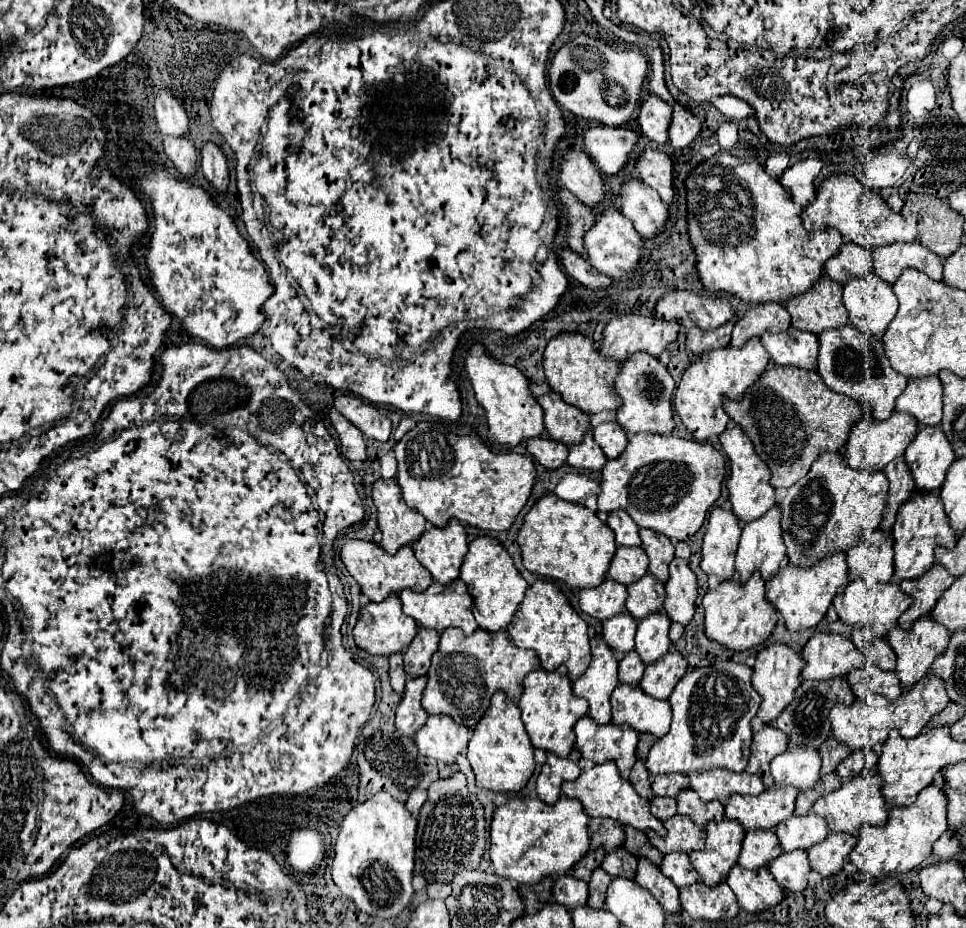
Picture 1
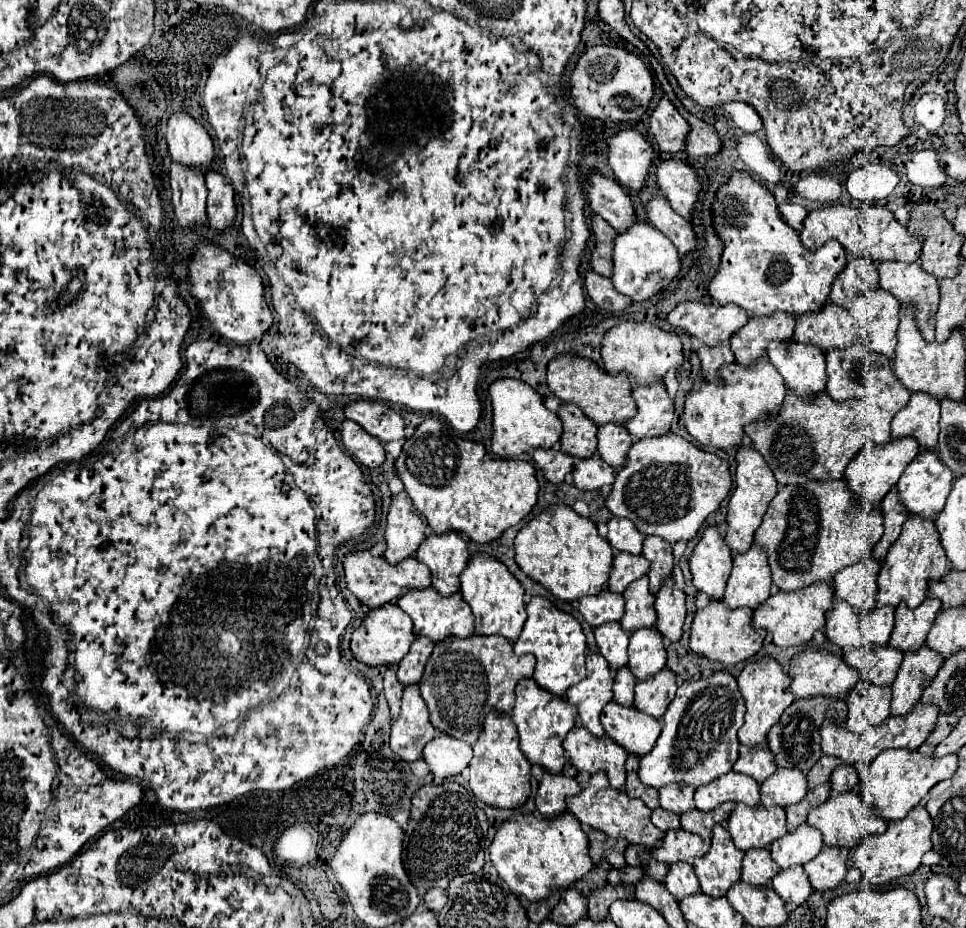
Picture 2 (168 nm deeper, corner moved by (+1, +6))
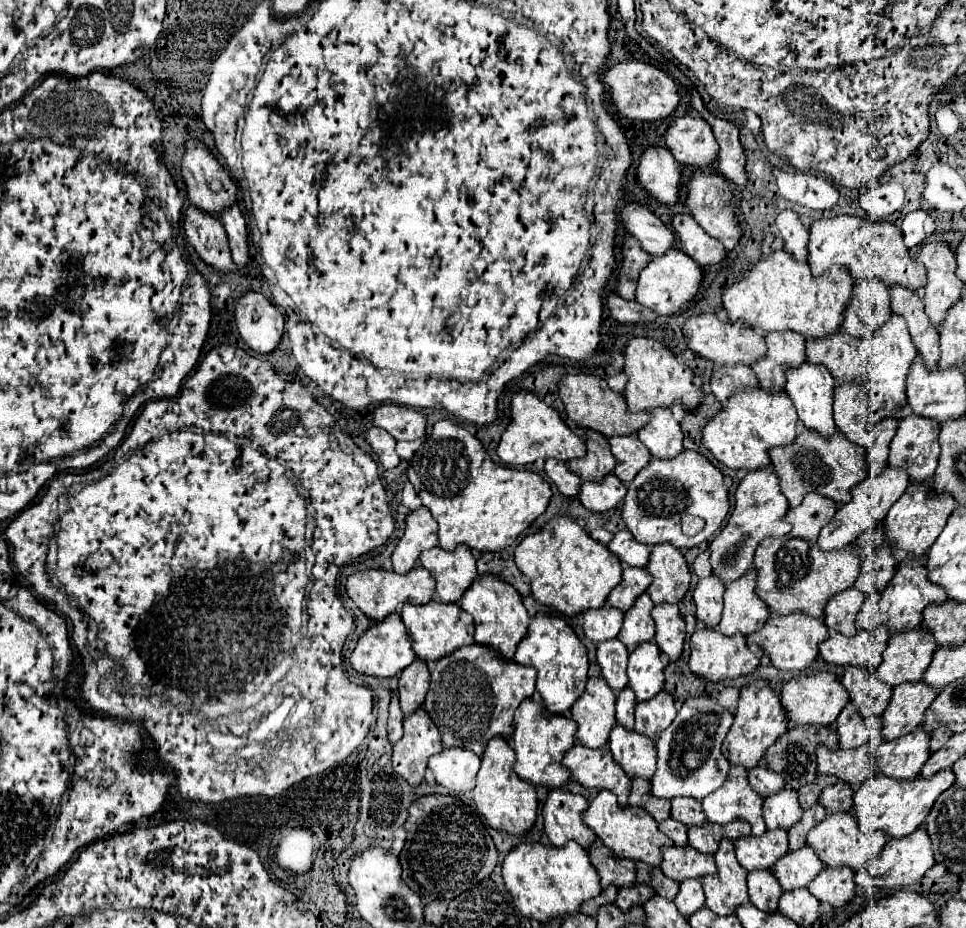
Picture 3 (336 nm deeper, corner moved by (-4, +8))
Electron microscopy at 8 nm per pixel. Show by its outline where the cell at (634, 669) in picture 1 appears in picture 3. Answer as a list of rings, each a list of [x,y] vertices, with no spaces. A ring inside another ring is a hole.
[[[629,685],[617,697],[617,723],[623,727],[633,727],[633,709],[635,709],[635,695],[629,691]]]

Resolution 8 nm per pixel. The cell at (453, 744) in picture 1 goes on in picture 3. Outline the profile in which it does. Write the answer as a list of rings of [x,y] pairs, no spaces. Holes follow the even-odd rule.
[[[461,747],[443,749],[429,759],[429,769],[433,771],[439,785],[447,787],[453,795],[467,793],[475,787],[475,775],[479,771],[481,759]]]

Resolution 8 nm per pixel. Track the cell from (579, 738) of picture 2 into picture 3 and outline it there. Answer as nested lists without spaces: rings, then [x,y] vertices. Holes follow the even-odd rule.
[[[581,743],[573,745],[565,757],[565,767],[571,771],[571,777],[577,779],[587,789],[609,789],[617,795],[619,805],[627,805],[627,797],[631,791],[631,779],[615,763],[613,753],[605,747],[589,749]]]

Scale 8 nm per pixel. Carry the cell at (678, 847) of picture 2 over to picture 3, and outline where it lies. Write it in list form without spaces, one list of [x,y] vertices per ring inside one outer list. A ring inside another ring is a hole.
[[[671,845],[663,849],[663,861],[661,861],[661,871],[675,879],[689,879],[689,877],[703,877],[707,873],[717,871],[715,867],[715,855],[705,855],[697,849],[693,849],[691,845]]]

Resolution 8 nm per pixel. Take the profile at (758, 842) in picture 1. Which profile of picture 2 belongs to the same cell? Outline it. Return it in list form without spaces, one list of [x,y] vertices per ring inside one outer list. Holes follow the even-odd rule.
[[[752,849],[744,855],[744,869],[742,869],[742,881],[752,887],[766,887],[772,877],[776,877],[778,865],[770,859],[770,853],[766,849]]]

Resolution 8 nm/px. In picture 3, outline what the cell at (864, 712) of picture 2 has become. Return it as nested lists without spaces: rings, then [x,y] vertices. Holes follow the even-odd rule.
[[[847,703],[841,715],[837,717],[837,731],[841,749],[861,747],[869,739],[867,719],[861,715],[861,711],[857,711],[853,703]]]

